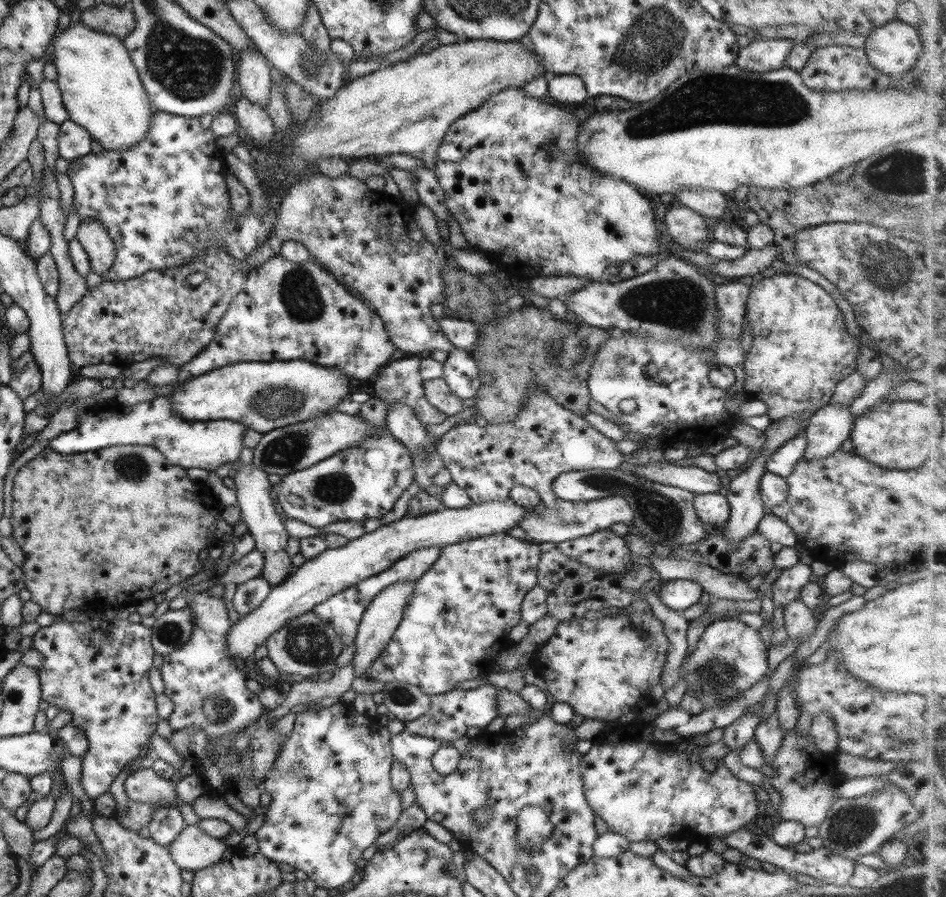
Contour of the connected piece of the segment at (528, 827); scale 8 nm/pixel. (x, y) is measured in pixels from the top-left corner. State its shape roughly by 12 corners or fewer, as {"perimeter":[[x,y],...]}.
{"perimeter":[[537,806],[516,816],[516,841],[524,850],[545,842],[552,824]]}

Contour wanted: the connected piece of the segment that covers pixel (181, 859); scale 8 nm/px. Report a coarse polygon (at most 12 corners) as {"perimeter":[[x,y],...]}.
{"perimeter":[[193,824],[167,849],[181,870],[222,860],[228,847]]}

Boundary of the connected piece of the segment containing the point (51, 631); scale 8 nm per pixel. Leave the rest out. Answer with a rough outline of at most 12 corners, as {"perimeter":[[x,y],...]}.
{"perimeter":[[53,616],[31,636],[40,699],[88,740],[108,792],[155,732],[151,629]]}

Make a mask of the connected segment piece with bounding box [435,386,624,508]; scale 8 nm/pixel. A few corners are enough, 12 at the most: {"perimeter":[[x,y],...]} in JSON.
{"perimeter":[[536,386],[513,420],[455,424],[437,456],[470,504],[624,461]]}

